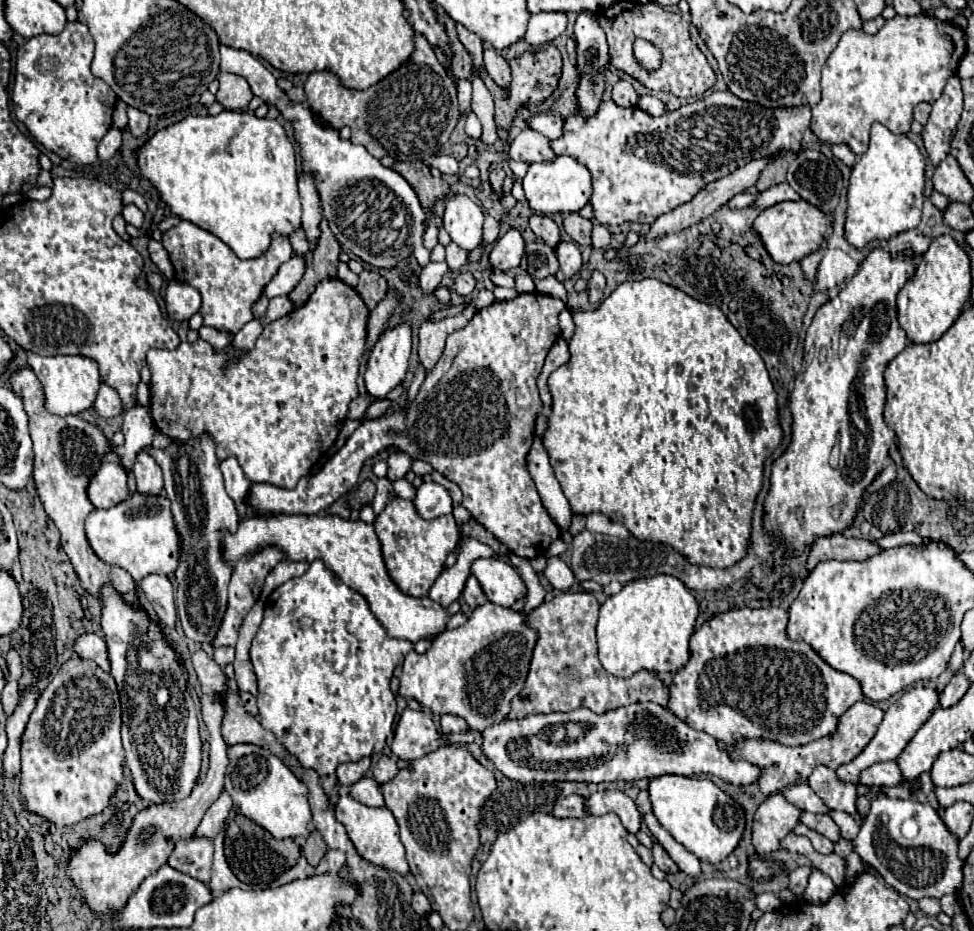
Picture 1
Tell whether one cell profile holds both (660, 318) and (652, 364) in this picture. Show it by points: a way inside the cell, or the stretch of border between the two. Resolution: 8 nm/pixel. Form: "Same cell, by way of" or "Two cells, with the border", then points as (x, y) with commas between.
Same cell, by way of (647, 331)

